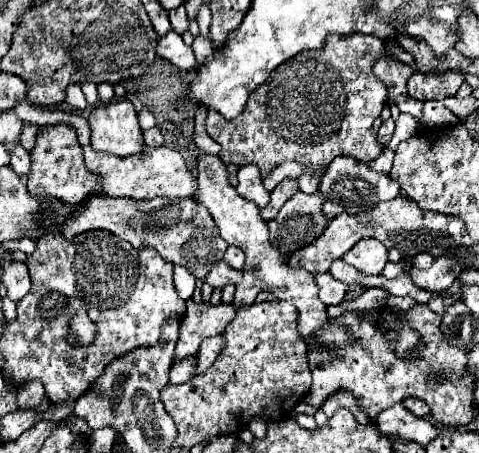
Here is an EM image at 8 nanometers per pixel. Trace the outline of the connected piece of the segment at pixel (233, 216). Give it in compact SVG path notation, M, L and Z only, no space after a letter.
M200 154L198 156L196 182L198 182L198 188L196 188L194 200L208 208L208 212L212 214L212 218L214 218L218 230L220 230L220 236L228 244L242 248L244 254L246 254L246 264L242 268L244 274L242 274L240 284L236 284L234 304L238 308L246 308L246 306L254 304L254 298L260 292L274 292L278 298L290 300L296 306L300 336L306 342L310 342L310 338L316 340L314 332L328 322L328 316L326 316L326 306L318 298L318 286L316 286L314 276L310 272L302 270L300 266L292 268L286 262L286 258L276 248L270 246L270 242L268 242L268 226L260 218L258 206L254 202L248 202L248 200L240 198L236 188L230 186L226 164L220 160L220 156L216 156L216 154Z

